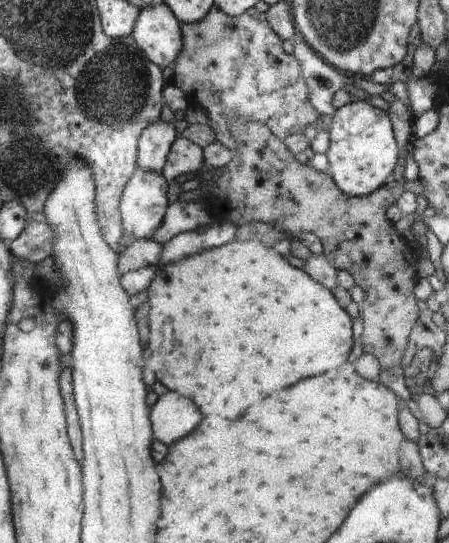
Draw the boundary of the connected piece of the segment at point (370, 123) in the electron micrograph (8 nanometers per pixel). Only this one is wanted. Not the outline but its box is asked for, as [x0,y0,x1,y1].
[327,99,398,197]

